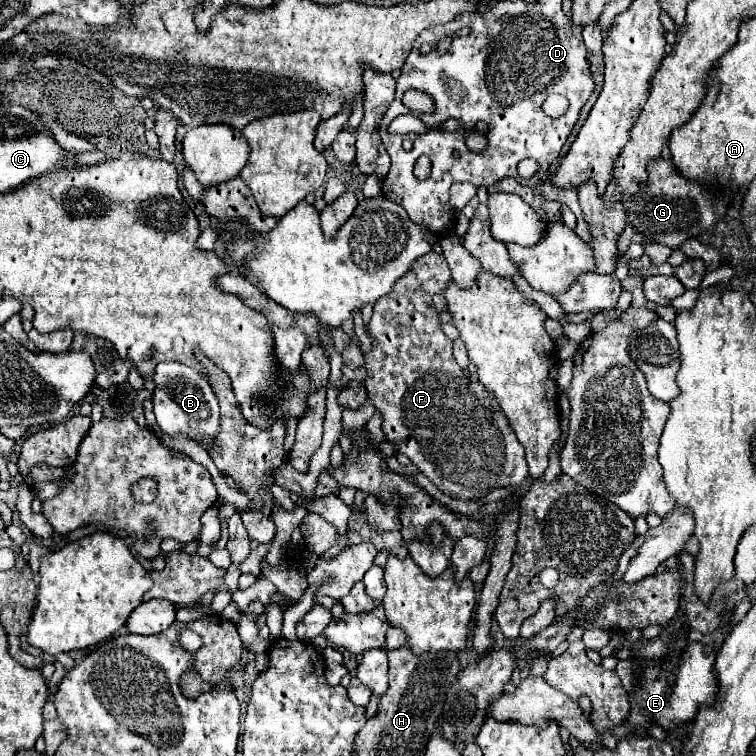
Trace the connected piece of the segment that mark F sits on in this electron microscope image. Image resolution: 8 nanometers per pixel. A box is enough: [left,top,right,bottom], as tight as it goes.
[365,252,529,500]

